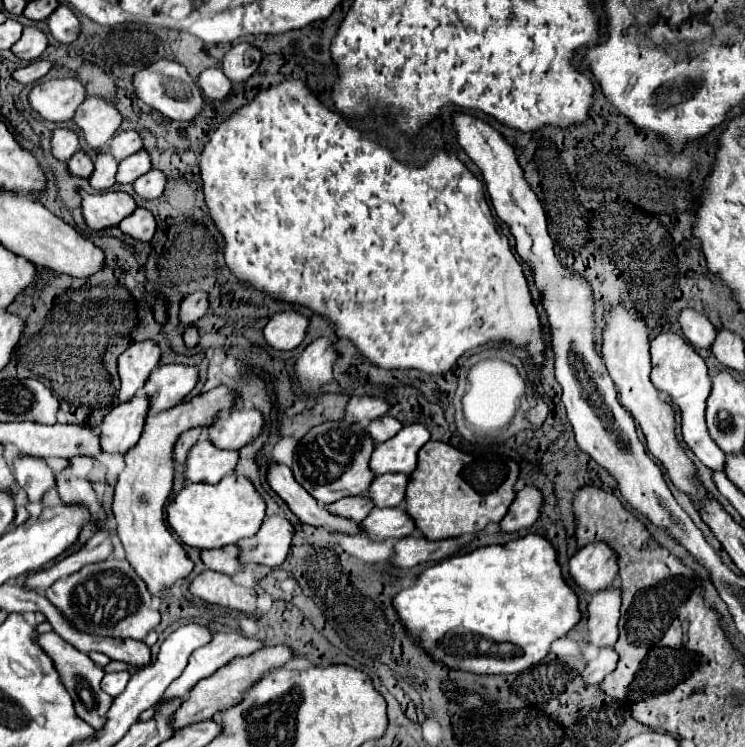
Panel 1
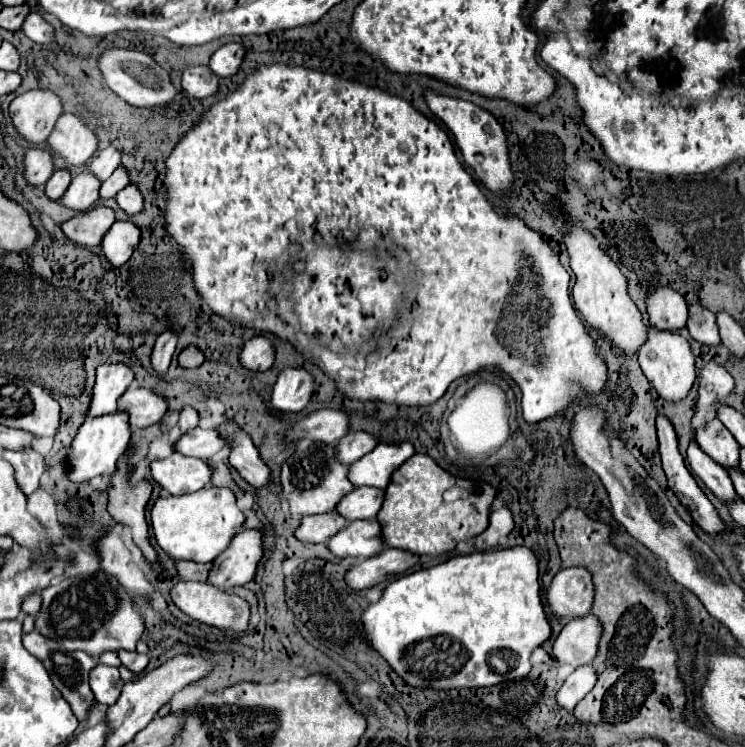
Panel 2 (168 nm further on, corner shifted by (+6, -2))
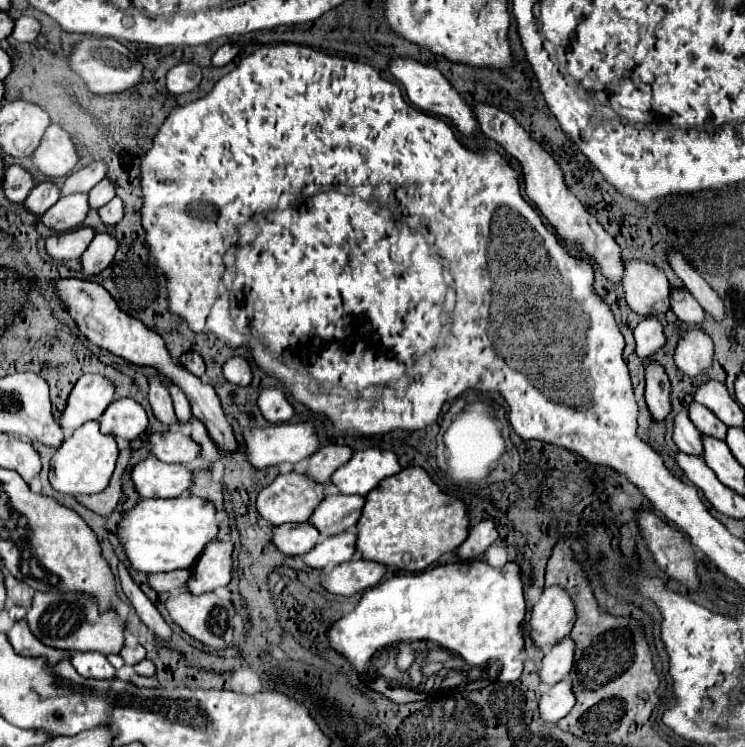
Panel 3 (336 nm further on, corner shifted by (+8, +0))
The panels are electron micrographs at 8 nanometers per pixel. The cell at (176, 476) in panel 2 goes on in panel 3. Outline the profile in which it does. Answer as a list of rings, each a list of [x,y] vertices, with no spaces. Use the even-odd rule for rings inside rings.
[[[150,455],[132,467],[130,481],[142,499],[172,499],[186,493],[192,483],[192,471],[188,471],[184,465],[162,463]]]

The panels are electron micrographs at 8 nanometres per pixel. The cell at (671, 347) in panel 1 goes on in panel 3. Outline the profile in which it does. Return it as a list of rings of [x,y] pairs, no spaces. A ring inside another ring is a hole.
[[[656,317],[642,319],[634,329],[636,339],[636,353],[638,357],[652,357],[656,349],[660,349],[666,343],[666,337],[662,333],[662,325]]]

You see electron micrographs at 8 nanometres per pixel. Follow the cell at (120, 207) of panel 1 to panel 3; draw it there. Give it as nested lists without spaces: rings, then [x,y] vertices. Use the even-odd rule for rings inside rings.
[[[78,227],[70,233],[52,235],[46,239],[46,253],[48,253],[48,257],[52,257],[56,261],[80,259],[82,251],[86,251],[92,237],[94,237],[94,229],[90,229],[90,227]]]

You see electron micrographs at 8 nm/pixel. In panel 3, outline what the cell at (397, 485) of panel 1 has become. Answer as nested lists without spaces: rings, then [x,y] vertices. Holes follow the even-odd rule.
[[[326,493],[320,505],[310,517],[310,525],[320,531],[322,537],[332,537],[356,527],[364,507],[364,497]]]

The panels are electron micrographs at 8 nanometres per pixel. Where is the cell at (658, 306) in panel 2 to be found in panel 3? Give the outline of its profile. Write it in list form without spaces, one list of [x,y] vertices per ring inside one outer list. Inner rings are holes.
[[[642,259],[624,263],[622,289],[630,309],[644,317],[670,309],[670,285],[666,275]]]

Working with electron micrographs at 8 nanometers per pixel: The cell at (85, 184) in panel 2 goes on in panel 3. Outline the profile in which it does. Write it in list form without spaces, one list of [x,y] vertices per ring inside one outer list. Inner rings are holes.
[[[76,193],[58,199],[54,207],[50,207],[40,221],[54,233],[64,233],[64,231],[74,231],[78,229],[88,213],[88,195],[86,193]]]

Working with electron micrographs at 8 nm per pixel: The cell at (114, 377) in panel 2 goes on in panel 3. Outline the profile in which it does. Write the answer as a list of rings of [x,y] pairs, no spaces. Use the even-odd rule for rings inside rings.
[[[82,375],[72,387],[58,423],[62,429],[78,429],[86,421],[98,421],[114,397],[114,385],[102,375]]]

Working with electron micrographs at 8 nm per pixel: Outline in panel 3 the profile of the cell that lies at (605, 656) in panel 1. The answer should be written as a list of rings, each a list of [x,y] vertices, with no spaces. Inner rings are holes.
[[[568,679],[550,687],[538,703],[538,711],[546,723],[558,723],[574,707],[574,693]]]

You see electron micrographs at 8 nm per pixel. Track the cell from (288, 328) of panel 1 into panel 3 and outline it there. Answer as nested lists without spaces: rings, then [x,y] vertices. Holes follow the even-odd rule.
[[[232,357],[224,363],[222,367],[222,373],[224,373],[224,379],[232,385],[240,385],[240,387],[246,387],[250,385],[252,381],[252,371],[250,371],[250,365],[244,357]]]

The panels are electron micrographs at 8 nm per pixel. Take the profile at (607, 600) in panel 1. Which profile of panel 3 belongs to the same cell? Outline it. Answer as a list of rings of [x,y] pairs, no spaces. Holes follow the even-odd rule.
[[[566,637],[560,643],[556,643],[548,655],[544,655],[542,665],[538,669],[540,685],[546,689],[562,681],[570,673],[572,663],[574,663],[574,641]]]

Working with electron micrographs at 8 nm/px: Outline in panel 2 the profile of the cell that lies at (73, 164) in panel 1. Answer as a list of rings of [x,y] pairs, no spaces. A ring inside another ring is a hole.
[[[56,169],[54,175],[46,183],[46,195],[50,199],[60,199],[64,195],[64,191],[68,189],[70,181],[72,181],[72,175],[68,169]]]

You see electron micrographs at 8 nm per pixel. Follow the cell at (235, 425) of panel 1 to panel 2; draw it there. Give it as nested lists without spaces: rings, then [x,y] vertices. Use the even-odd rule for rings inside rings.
[[[192,429],[188,431],[178,443],[176,443],[176,451],[190,455],[190,457],[200,457],[200,459],[210,459],[212,455],[216,455],[222,447],[226,447],[228,441],[224,437],[220,437],[218,429]]]

